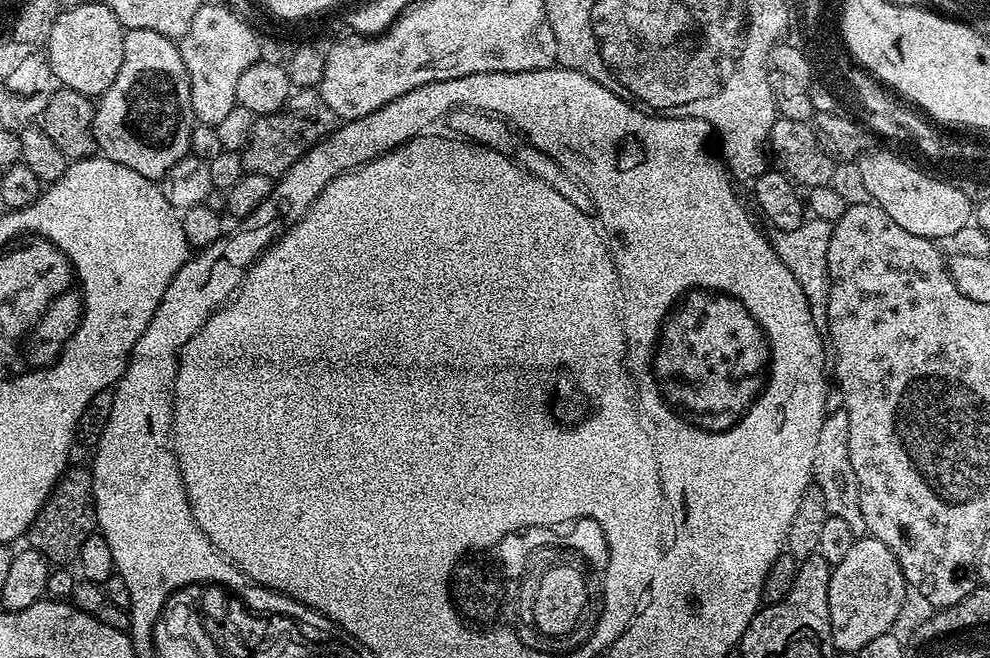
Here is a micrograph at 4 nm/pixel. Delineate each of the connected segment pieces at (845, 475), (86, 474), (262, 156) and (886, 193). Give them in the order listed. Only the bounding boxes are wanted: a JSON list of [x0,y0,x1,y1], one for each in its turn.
[[813,409,868,538],[26,466,96,566],[242,91,338,178],[856,152,974,241]]

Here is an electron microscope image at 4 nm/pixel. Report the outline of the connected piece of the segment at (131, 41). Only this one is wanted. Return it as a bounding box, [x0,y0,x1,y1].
[92,28,198,182]

